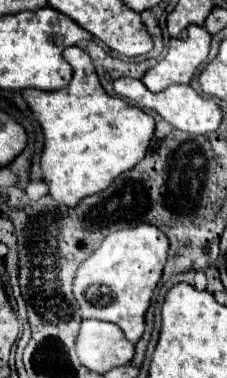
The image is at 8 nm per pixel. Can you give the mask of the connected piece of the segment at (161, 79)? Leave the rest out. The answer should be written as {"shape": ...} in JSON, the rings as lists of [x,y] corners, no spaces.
{"shape":[[[198,25],[188,27],[186,39],[172,39],[168,55],[156,63],[144,77],[142,83],[158,93],[174,83],[190,83],[194,71],[206,61],[210,51],[210,33]]]}

